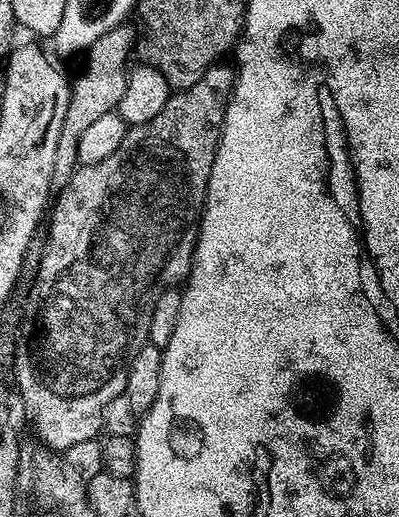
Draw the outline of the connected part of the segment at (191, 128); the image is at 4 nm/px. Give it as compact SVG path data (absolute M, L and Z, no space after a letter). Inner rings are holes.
M221 65L210 66L206 69L206 73L203 73L200 81L194 83L192 87L186 88L186 90L169 97L166 101L166 105L162 109L162 113L158 113L158 117L146 121L141 127L131 128L131 130L127 132L122 143L118 145L118 149L115 149L110 157L106 157L105 160L98 162L98 164L79 166L77 171L70 177L68 184L66 184L65 187L59 188L57 195L60 196L58 196L57 199L55 196L54 202L51 204L50 218L46 223L46 231L48 227L48 240L44 243L44 256L41 257L40 268L36 271L36 284L33 285L32 292L28 295L28 308L24 311L24 324L20 327L20 340L16 343L16 383L20 386L20 399L24 402L24 411L28 414L28 419L32 422L32 427L36 430L37 437L49 447L49 452L63 453L69 451L74 445L78 445L82 441L96 439L97 436L101 434L104 426L104 410L106 409L106 405L110 405L110 401L114 401L114 397L125 394L124 387L127 385L128 371L131 369L131 363L134 361L135 355L149 342L148 330L150 329L152 310L155 309L155 303L158 301L159 295L168 287L179 288L181 284L187 280L189 271L192 270L192 250L196 247L196 233L200 221L200 212L204 210L204 198L206 197L208 182L210 181L210 169L214 165L214 153L216 152L218 141L220 140L220 127L224 123L224 114L228 108L228 99L232 96L232 85L234 82L233 68L231 66L220 66Z

